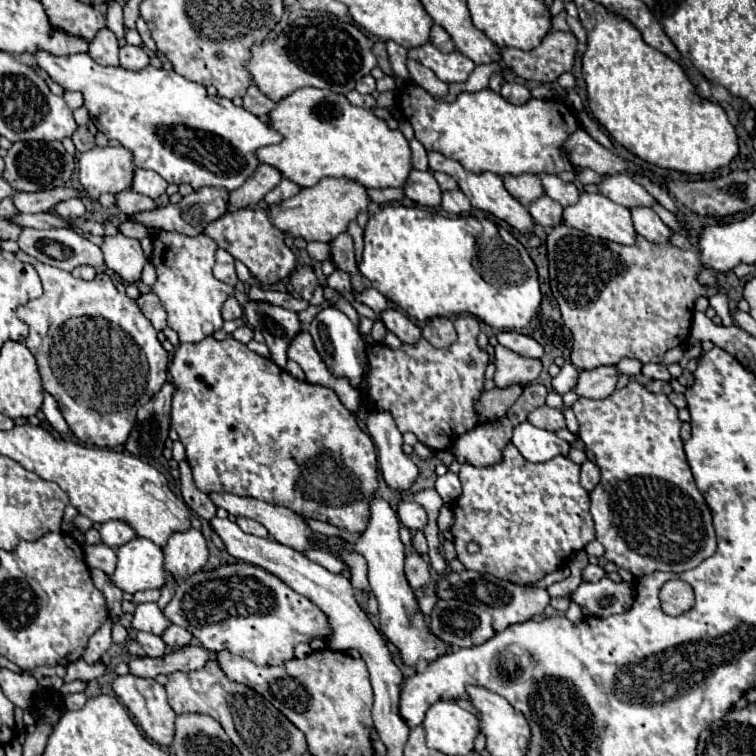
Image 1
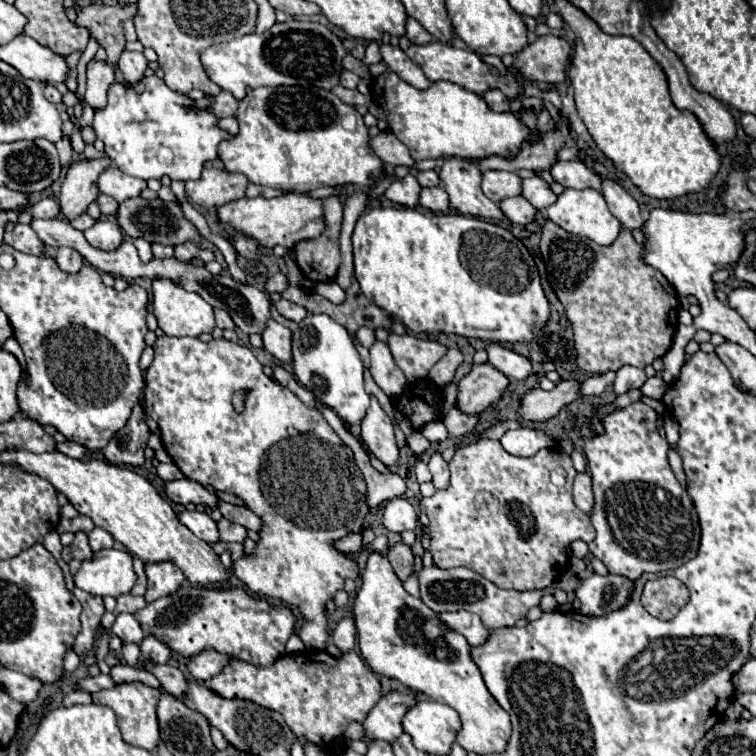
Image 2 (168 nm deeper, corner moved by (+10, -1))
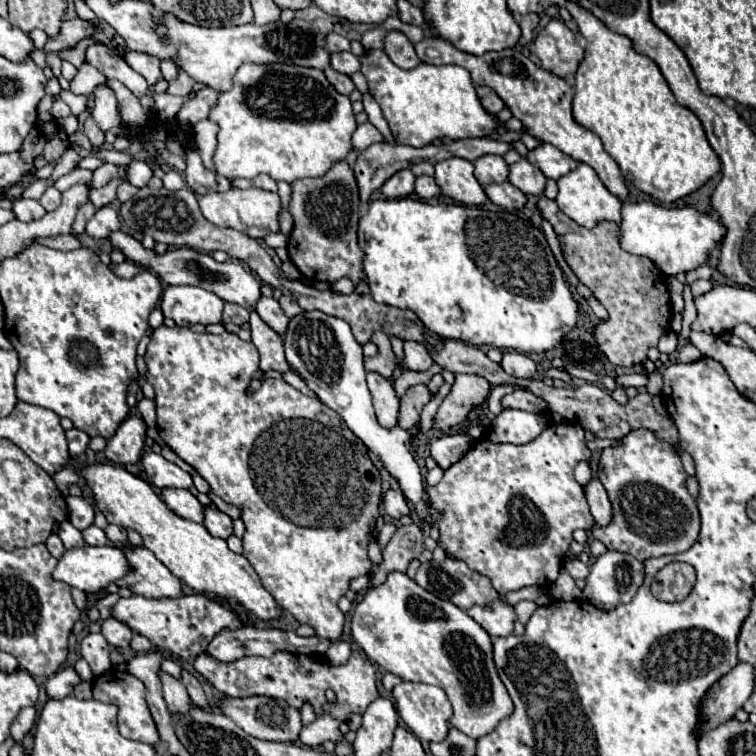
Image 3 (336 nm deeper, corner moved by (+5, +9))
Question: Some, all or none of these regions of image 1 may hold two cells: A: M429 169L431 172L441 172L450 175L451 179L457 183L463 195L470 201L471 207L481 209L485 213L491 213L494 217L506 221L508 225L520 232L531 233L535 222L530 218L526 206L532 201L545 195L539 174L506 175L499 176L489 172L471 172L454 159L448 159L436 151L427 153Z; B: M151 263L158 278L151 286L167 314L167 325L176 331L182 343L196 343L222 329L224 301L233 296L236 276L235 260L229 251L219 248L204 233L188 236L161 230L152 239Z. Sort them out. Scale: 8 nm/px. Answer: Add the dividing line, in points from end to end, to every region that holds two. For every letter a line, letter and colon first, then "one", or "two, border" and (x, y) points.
A: two, border (501, 176), (502, 185), (525, 206)
B: two, border (219, 248), (214, 255), (212, 273), (218, 279), (232, 286)

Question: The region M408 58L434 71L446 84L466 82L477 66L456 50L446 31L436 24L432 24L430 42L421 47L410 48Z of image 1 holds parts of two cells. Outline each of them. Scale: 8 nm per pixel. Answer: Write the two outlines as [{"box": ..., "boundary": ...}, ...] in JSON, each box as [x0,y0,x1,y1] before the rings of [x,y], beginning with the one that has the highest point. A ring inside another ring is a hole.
[{"box":[430,24,456,53],"boundary":[[[432,24],[431,27],[430,43],[442,51],[442,53],[451,53],[452,51],[456,50],[452,39],[450,39],[446,31],[436,24]]]},{"box":[408,43,477,84],"boundary":[[[424,43],[421,47],[408,50],[408,58],[414,59],[434,71],[436,76],[446,84],[464,83],[477,65],[457,50],[442,53],[432,43]]]}]

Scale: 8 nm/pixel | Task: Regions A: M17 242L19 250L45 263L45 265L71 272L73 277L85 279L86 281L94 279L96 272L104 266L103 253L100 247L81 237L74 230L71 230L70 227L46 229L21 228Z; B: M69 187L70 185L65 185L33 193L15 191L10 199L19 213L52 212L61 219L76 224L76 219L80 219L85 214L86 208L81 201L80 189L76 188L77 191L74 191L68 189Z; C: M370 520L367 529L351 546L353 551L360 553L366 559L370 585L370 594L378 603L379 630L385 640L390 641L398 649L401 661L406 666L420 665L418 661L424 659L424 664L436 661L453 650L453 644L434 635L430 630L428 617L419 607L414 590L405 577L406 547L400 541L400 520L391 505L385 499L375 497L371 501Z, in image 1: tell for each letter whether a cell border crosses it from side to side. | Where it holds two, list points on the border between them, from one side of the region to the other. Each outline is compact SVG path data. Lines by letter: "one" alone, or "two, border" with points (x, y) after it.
A: two, border (98, 269), (89, 264), (81, 264), (75, 266), (70, 271)
B: two, border (80, 198), (72, 197), (61, 200), (52, 211)
C: one

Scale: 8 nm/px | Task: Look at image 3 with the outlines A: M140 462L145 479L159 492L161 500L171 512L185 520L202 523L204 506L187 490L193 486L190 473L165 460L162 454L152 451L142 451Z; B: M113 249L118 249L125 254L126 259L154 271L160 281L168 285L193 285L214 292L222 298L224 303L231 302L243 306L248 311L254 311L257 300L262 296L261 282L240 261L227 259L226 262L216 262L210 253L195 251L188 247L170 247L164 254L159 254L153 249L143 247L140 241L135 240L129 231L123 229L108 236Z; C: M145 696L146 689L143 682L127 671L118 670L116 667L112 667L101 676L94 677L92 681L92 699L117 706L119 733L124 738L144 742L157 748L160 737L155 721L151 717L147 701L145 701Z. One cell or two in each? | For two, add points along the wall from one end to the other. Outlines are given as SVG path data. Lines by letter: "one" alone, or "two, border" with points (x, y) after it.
A: two, border (186, 489), (162, 487), (158, 491)
B: one
C: one

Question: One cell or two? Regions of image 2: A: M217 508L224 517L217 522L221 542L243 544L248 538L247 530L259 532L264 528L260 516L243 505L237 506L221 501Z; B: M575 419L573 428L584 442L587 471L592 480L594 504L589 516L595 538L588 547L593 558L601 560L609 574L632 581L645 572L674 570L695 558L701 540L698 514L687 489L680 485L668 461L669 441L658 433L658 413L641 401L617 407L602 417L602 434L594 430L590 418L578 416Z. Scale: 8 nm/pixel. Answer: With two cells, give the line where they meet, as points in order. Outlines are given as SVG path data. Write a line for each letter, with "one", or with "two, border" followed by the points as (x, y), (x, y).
A: two, border (224, 518), (240, 523), (247, 529)
B: one

